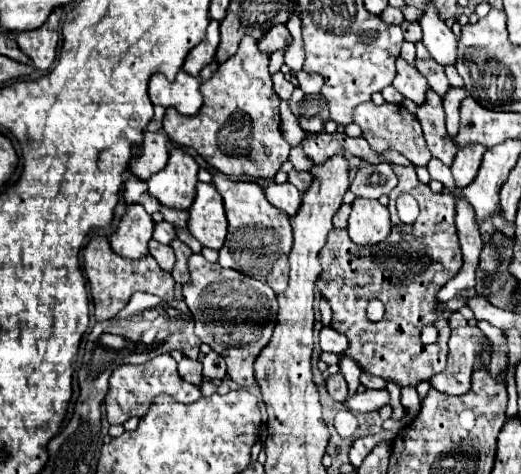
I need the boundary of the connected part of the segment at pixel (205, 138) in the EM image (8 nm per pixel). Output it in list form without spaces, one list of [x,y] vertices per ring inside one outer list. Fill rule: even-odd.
[[[245,35],[239,49],[215,75],[201,85],[203,107],[197,115],[179,115],[167,107],[163,131],[183,147],[195,149],[211,167],[225,175],[273,177],[287,161],[291,145],[279,131],[279,97],[273,91],[269,73],[269,55],[259,51],[257,41]]]

